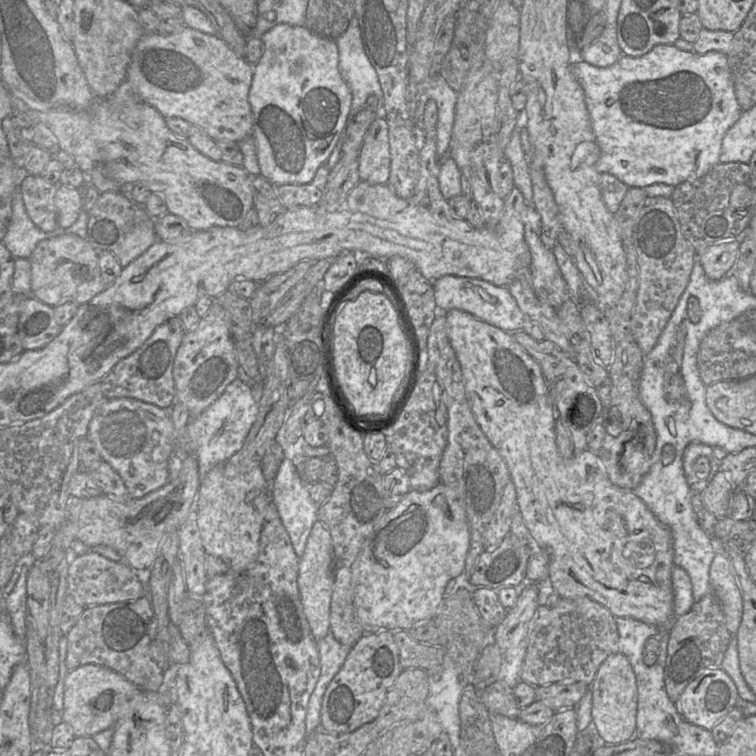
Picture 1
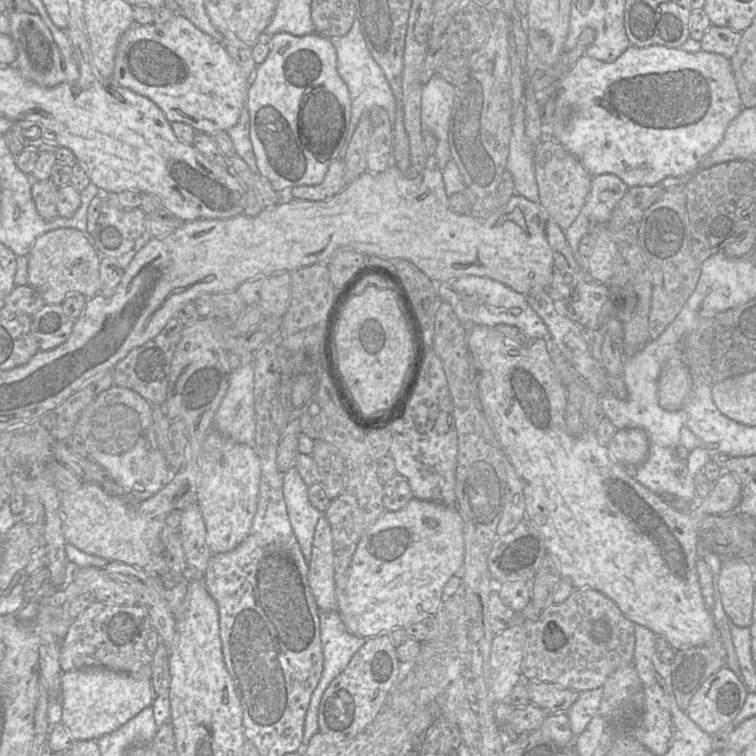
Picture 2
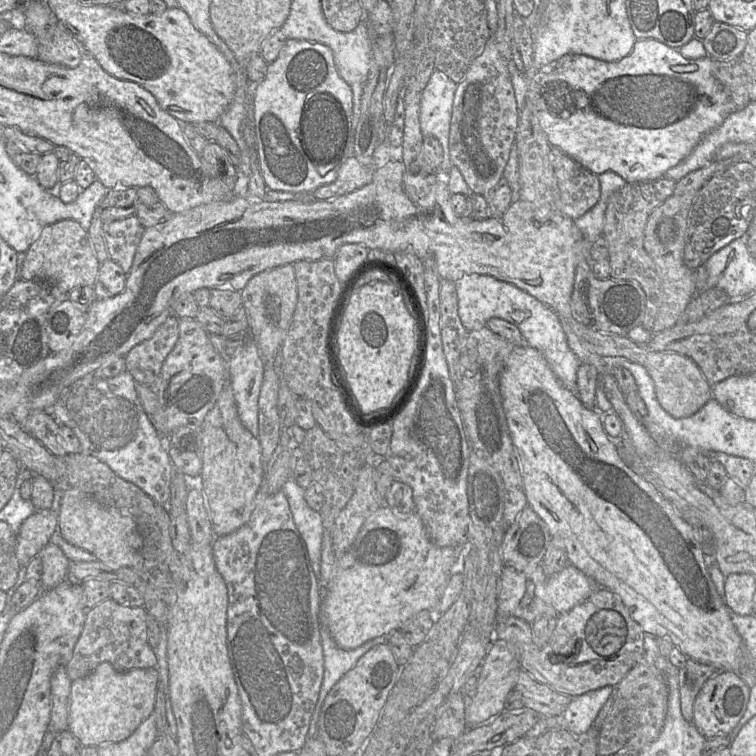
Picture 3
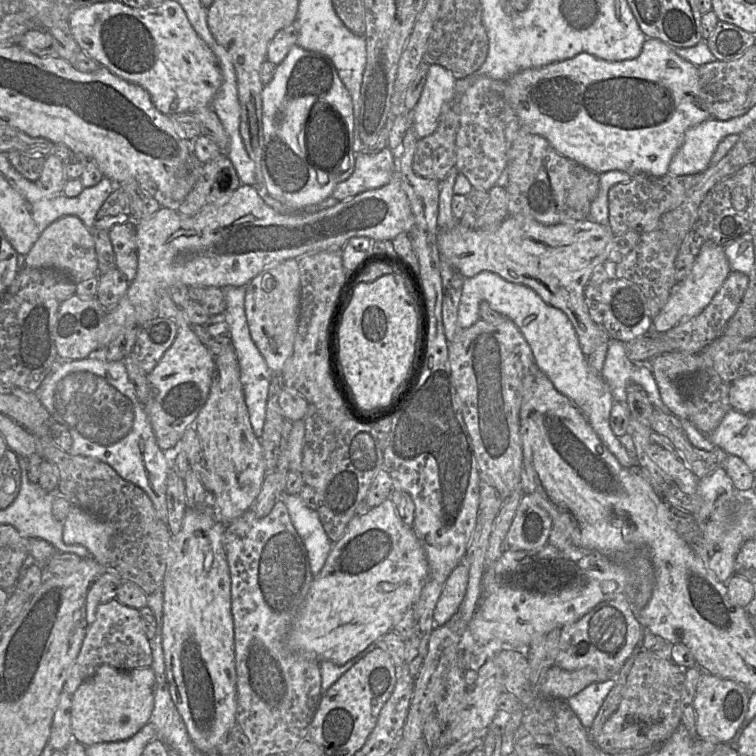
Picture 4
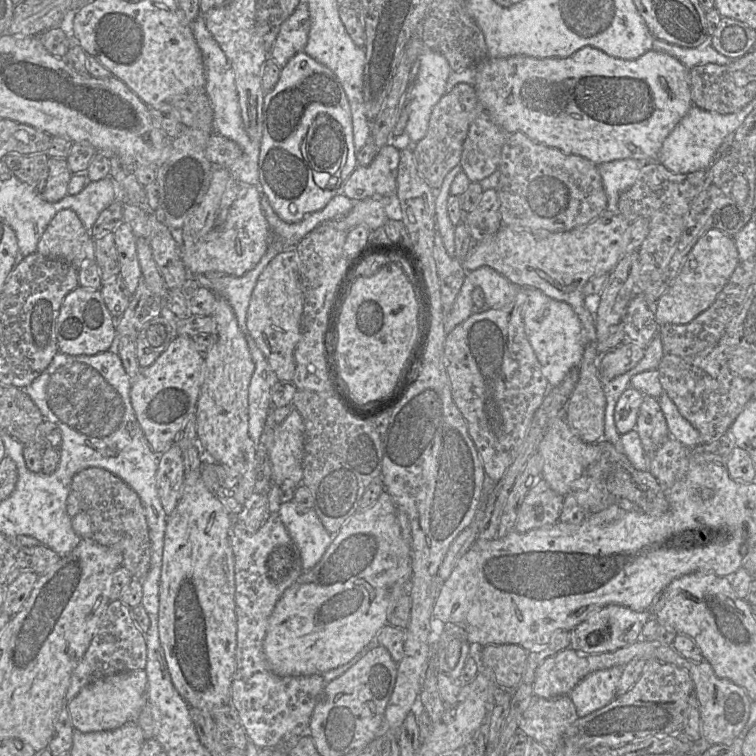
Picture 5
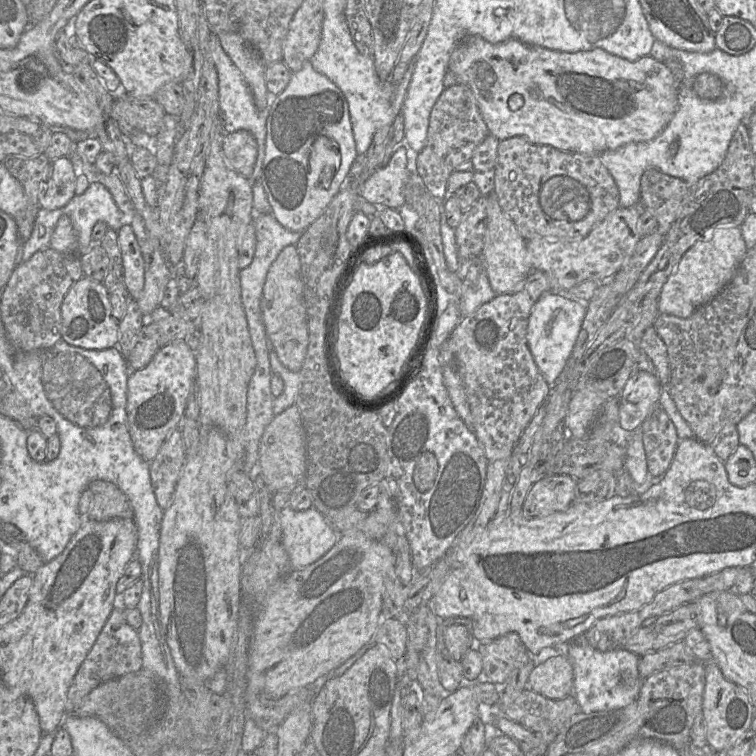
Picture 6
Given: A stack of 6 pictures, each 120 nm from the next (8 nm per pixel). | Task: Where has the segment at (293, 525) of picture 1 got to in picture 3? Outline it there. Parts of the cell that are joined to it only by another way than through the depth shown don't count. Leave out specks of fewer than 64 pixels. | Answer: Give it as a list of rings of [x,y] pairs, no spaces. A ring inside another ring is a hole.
[[[291,476],[281,490],[287,498],[293,522],[305,543],[312,570],[319,580],[324,530],[321,515],[308,506],[304,498],[305,489],[300,487]]]

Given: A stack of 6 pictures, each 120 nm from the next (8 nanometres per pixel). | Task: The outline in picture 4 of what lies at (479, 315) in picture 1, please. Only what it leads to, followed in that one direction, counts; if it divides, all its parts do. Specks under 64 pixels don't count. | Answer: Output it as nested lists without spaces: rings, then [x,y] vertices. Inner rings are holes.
[[[482,271],[463,281],[458,307],[459,329],[469,328],[480,319],[479,305],[482,301],[488,302],[494,311],[514,322],[530,346],[538,368],[550,379],[554,387],[583,413],[618,462],[625,468],[637,464],[636,457],[627,452],[611,430],[609,419],[614,400],[610,388],[601,374],[588,365],[567,315],[545,303],[533,289],[508,282],[496,273]]]

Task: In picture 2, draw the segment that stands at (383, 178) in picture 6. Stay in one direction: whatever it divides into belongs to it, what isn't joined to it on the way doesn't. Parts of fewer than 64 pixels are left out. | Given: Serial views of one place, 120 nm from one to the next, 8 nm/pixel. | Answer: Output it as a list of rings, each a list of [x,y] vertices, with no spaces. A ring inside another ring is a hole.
[[[337,159],[330,164],[324,180],[318,185],[297,186],[289,191],[293,199],[322,201],[328,200],[341,192],[346,184],[345,164]]]

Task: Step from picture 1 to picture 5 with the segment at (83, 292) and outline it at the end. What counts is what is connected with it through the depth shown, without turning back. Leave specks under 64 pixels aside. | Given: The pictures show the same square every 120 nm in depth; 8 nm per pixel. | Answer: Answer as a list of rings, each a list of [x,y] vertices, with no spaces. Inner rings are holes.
[[[64,209],[56,213],[41,236],[37,250],[45,257],[63,259],[77,270],[84,264],[95,261],[94,240],[90,231],[87,231],[76,213],[70,209]]]

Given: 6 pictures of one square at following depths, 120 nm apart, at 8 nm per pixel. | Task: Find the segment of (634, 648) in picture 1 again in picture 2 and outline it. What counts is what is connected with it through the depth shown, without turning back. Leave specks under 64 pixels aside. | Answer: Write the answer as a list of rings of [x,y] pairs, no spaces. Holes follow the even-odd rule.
[[[635,625],[635,650],[633,665],[638,675],[647,673],[645,668],[653,665],[655,671],[652,672],[655,678],[662,680],[661,675],[665,677],[663,681],[672,680],[672,670],[670,665],[666,665],[659,658],[659,653],[655,649],[656,634],[647,627]]]

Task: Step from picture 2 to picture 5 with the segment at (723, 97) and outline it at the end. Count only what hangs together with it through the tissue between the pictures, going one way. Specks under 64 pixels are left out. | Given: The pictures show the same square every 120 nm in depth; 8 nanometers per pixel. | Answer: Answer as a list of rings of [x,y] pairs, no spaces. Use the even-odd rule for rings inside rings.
[[[587,46],[578,50],[568,58],[534,58],[525,55],[487,58],[474,68],[477,69],[474,88],[476,89],[479,102],[493,121],[506,133],[523,132],[537,143],[556,148],[565,154],[582,156],[597,165],[628,158],[646,162],[656,162],[655,160],[663,142],[693,106],[690,89],[690,69],[676,58],[654,50],[648,51],[635,60],[626,60],[609,56],[597,48]]]

